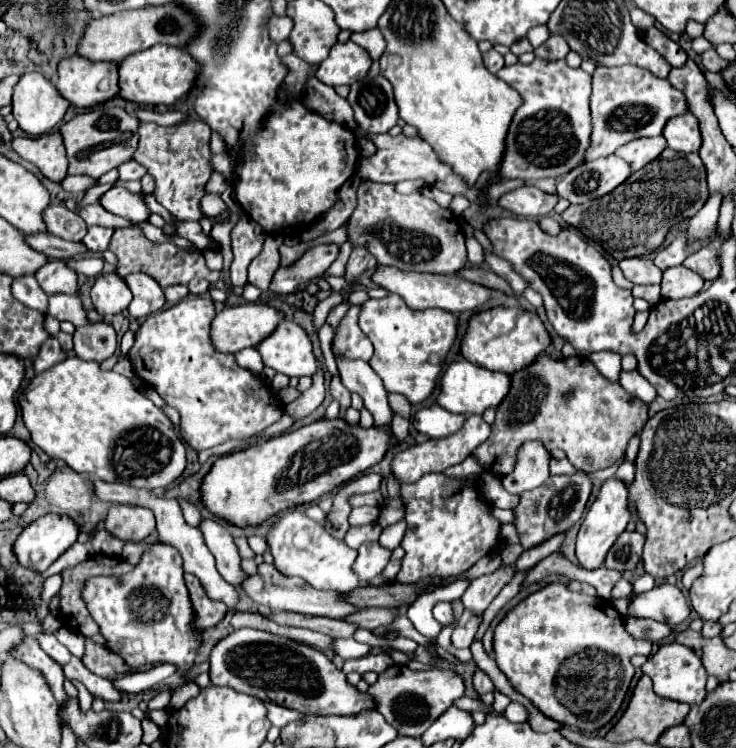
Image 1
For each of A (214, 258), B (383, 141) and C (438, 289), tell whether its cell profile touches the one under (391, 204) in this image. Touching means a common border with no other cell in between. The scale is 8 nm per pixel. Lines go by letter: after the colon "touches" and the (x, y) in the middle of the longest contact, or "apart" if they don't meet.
A: apart
B: touches (380, 182)
C: touches (416, 271)

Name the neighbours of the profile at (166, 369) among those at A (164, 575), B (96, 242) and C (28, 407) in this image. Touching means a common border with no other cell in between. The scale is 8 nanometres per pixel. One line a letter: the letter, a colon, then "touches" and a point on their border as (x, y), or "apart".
A: apart
B: apart
C: touches (181, 437)

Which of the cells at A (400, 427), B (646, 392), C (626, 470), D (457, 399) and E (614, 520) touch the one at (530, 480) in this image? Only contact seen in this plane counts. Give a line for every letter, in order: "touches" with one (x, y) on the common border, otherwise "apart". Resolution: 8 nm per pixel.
A: apart
B: apart
C: apart
D: apart
E: apart

